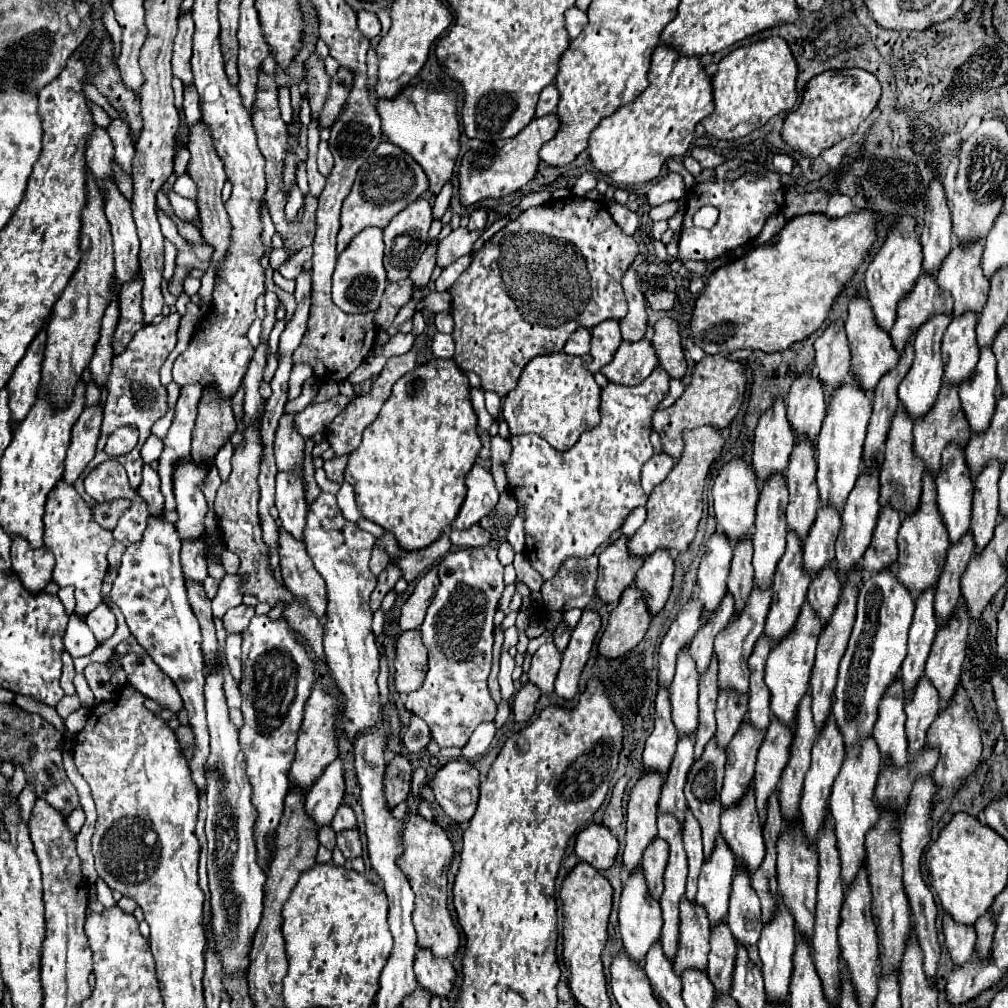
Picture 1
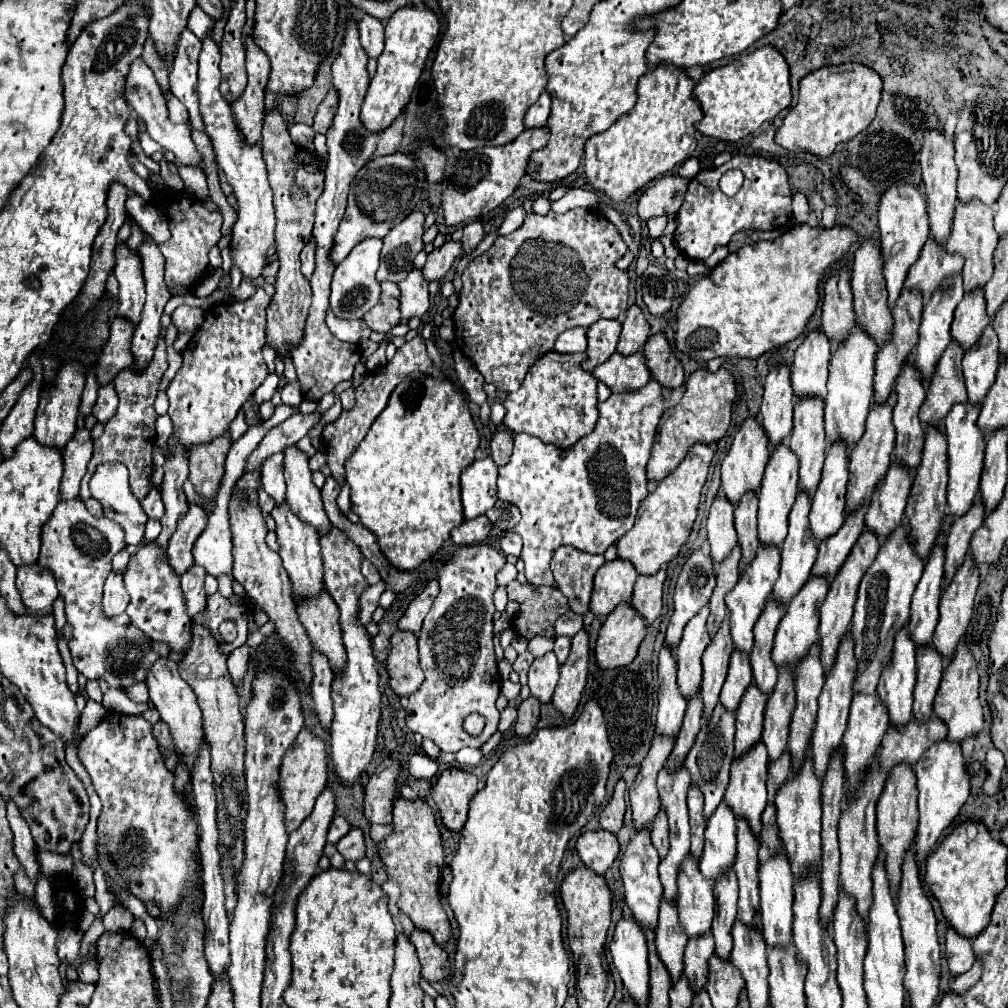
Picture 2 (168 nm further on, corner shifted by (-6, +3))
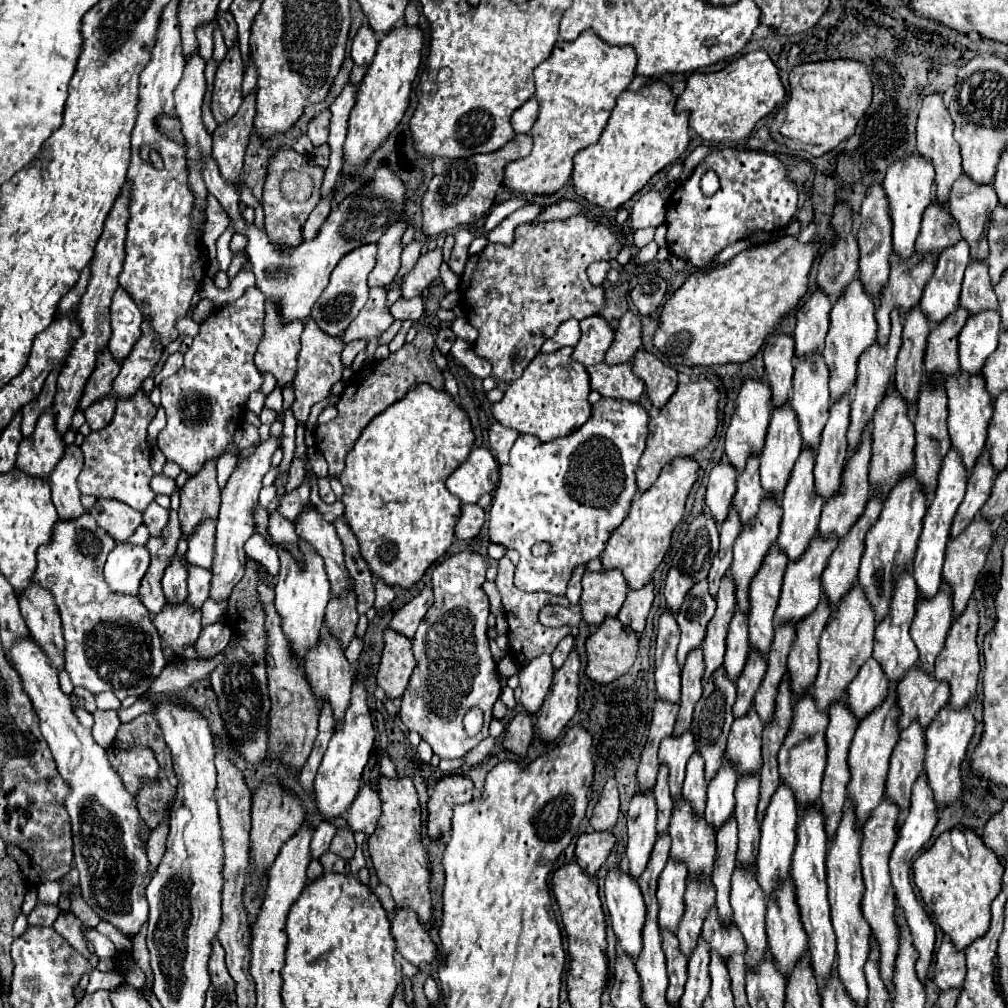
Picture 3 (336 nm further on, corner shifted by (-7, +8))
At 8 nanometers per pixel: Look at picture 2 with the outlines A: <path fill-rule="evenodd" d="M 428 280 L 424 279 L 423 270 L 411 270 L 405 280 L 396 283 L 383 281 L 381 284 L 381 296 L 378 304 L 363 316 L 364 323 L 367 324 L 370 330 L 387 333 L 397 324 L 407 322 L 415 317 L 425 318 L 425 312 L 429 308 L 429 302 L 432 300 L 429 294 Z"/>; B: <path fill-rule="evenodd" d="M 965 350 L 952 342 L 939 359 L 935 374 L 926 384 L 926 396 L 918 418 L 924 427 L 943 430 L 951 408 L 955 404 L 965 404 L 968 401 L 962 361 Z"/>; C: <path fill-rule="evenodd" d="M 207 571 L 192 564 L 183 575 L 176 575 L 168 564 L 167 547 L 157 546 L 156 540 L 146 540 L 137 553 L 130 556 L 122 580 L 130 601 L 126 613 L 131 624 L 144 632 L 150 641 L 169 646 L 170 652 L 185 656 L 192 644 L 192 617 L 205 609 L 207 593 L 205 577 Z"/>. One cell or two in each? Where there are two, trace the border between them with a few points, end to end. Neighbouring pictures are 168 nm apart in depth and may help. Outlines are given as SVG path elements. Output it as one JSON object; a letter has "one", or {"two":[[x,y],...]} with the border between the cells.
{"A":{"two":[[398,283],[398,310],[402,320]]},"B":"one","C":{"two":[[180,575],[179,587],[182,590],[186,603],[186,612],[191,617]]}}

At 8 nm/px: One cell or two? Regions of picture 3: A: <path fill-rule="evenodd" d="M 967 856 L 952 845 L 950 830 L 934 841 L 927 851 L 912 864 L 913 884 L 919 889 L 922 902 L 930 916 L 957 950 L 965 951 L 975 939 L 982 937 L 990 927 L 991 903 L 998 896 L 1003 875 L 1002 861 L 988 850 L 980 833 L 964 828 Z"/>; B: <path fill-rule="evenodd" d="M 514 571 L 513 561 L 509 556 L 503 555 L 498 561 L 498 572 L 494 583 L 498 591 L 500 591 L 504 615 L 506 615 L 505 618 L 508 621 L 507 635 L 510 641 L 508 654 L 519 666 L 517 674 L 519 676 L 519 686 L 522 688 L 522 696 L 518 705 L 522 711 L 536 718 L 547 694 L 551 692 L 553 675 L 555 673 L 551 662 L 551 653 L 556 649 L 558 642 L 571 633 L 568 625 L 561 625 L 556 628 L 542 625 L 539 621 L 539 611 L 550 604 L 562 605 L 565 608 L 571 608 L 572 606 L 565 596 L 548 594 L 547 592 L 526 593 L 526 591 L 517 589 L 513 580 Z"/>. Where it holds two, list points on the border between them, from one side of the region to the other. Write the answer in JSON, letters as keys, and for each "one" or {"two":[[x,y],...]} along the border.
{"A":"one","B":{"two":[[550,654],[542,653],[519,668]]}}

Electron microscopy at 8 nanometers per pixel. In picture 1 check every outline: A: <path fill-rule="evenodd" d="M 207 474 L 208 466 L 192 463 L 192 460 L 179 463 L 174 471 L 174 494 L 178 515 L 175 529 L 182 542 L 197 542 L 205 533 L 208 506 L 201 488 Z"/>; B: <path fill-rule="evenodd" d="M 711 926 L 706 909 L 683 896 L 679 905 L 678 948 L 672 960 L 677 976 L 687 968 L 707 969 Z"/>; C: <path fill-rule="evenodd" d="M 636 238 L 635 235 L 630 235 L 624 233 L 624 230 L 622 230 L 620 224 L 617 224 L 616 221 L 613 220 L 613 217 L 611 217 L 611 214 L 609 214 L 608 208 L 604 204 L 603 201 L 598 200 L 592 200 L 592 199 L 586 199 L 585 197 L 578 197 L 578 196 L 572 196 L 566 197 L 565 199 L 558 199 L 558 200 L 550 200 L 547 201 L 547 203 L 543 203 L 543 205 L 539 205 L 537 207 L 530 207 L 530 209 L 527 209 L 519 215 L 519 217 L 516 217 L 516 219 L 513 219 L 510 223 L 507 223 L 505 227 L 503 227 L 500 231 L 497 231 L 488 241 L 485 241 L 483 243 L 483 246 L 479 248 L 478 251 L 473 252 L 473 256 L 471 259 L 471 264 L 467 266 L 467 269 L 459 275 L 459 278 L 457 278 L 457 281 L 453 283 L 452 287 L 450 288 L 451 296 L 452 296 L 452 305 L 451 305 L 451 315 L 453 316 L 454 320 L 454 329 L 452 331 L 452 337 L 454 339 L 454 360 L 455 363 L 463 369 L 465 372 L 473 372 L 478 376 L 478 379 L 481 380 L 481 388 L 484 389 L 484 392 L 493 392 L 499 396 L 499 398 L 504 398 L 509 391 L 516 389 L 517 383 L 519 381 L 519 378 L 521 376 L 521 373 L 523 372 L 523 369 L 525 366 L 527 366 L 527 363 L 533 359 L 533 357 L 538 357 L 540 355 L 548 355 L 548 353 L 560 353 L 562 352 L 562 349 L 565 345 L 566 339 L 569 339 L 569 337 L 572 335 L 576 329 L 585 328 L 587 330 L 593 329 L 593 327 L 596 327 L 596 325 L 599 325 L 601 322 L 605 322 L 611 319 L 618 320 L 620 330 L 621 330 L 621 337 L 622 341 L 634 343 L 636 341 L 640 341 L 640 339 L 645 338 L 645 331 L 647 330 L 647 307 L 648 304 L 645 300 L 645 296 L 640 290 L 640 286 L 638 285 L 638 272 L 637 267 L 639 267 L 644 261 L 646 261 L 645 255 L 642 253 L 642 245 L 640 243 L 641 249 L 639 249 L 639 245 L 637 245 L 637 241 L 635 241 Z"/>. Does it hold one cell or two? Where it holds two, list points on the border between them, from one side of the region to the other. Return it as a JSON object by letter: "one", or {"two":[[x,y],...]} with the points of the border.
{"A":"one","B":"one","C":{"two":[[641,253],[632,261],[621,277],[627,310],[618,320]]}}

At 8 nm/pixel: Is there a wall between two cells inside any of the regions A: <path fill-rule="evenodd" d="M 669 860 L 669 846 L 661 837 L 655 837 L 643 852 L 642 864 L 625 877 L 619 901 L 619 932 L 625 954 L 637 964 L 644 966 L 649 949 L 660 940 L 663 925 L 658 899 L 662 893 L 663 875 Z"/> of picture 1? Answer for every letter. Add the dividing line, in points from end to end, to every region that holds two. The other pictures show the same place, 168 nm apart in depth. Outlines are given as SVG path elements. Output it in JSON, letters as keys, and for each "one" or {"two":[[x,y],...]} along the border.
{"A":{"two":[[641,865],[646,887],[657,900]]}}

